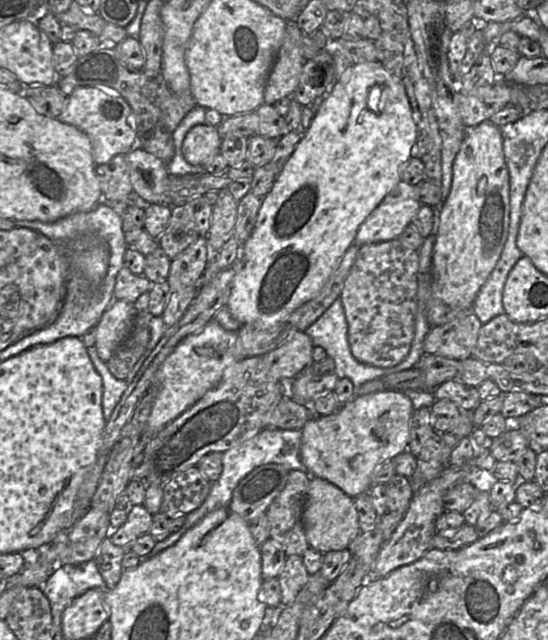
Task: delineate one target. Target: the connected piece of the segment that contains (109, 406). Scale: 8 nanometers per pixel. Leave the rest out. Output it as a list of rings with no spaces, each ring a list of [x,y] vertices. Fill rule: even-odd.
[[[94,346],[87,349],[88,356],[102,379],[102,412],[103,417],[107,421],[119,402],[122,394],[128,387],[128,383],[124,380],[116,379],[108,370],[107,365],[103,362]]]

